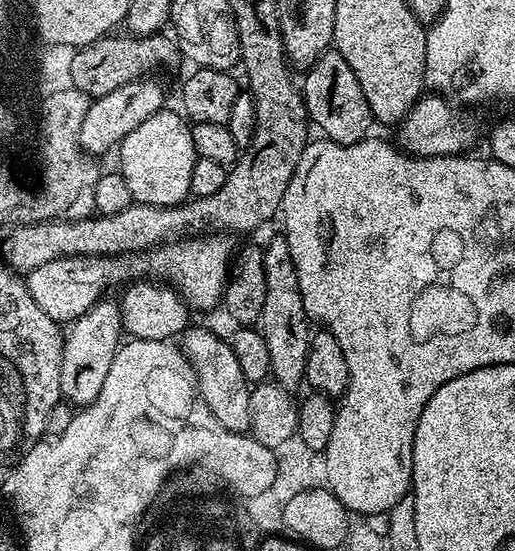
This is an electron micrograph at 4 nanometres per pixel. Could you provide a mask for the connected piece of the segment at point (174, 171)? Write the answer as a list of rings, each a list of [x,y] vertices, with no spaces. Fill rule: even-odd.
[[[163,111],[152,115],[152,119],[144,119],[140,127],[136,127],[117,146],[117,168],[128,182],[128,191],[132,191],[135,202],[139,205],[180,205],[190,197],[190,184],[192,183],[192,167],[199,156],[192,143],[191,122],[181,112],[169,113]]]

